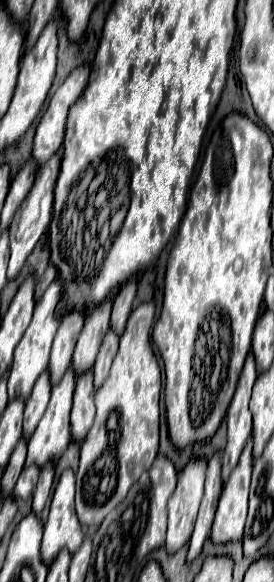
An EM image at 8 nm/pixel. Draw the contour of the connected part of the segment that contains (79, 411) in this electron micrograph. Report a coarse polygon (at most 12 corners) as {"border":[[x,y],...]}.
{"border":[[91,371],[77,377],[71,429],[81,443],[95,419]]}

